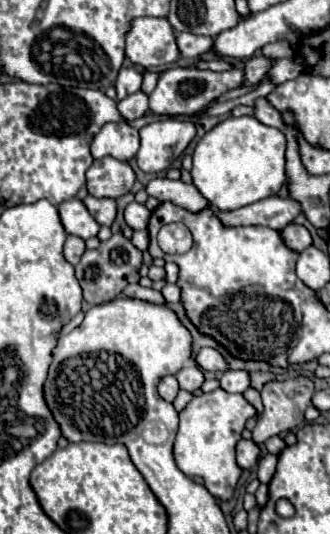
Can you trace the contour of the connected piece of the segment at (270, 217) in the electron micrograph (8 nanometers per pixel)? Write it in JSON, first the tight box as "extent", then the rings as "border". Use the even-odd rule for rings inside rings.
{"extent":[217,196,301,230],"border":[[[269,196],[255,204],[237,208],[235,212],[219,212],[217,210],[217,216],[223,220],[223,224],[231,224],[231,226],[259,224],[259,226],[269,226],[275,230],[283,230],[299,214],[301,214],[301,204],[289,196],[287,198]]]}

